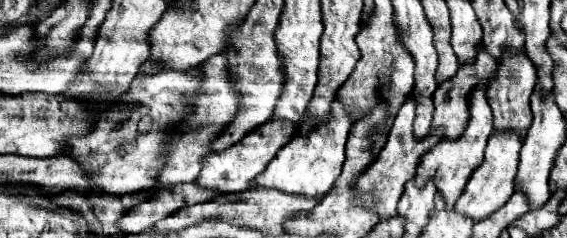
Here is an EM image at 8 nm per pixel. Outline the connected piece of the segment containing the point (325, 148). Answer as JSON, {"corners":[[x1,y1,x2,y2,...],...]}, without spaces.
{"corners":[[334,99,332,101,332,113,328,123,320,125,316,131,302,131,298,137,294,137,280,153,270,161,268,169,260,173,250,187,268,187,278,189,288,195,300,195,306,199,322,199,338,179,344,163,344,145,350,133,350,121,344,105]]}

